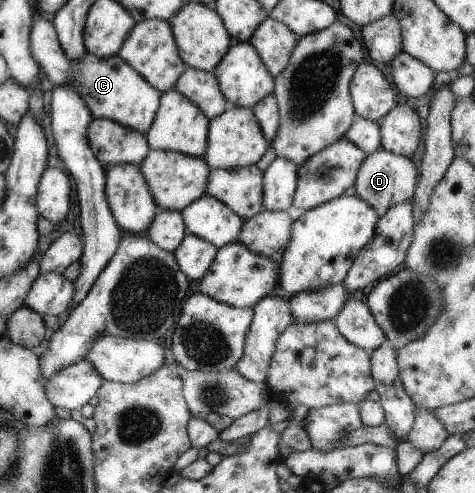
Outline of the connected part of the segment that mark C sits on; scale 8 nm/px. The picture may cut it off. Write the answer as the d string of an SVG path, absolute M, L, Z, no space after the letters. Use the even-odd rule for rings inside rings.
M33 16L29 33L29 50L39 68L53 86L68 86L83 99L92 117L108 118L124 127L145 134L154 119L161 93L116 53L99 58L84 52L81 58L69 60L58 43L54 26L42 16Z

